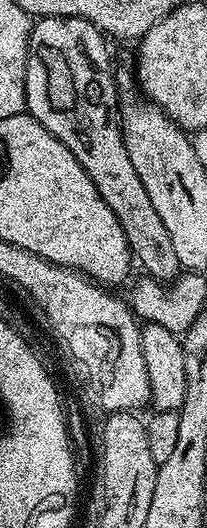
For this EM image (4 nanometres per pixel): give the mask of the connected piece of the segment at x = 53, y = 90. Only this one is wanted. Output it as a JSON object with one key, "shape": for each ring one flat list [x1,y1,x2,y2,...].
{"shape":[[40,17,33,22,26,56,25,112,56,135,72,155,88,171,88,179,96,183,100,199,112,207,112,215,120,219,130,244,133,260,142,264,147,277,166,283,179,276,182,264,176,259,172,238,156,215,132,159,128,159,122,138,116,73,110,70,107,38,82,17]]}

